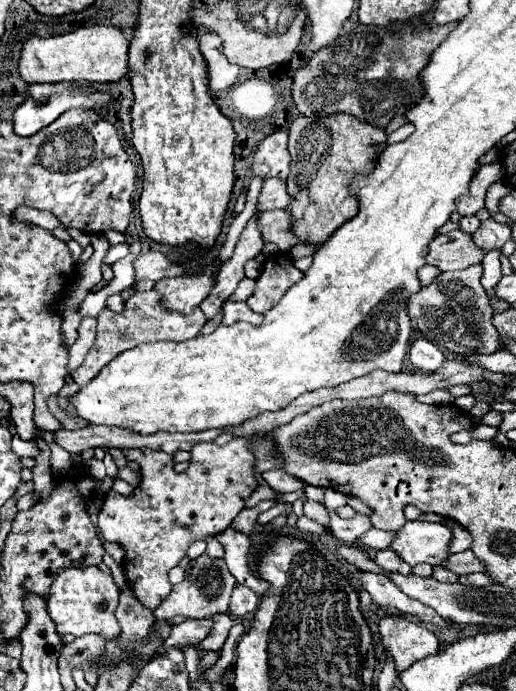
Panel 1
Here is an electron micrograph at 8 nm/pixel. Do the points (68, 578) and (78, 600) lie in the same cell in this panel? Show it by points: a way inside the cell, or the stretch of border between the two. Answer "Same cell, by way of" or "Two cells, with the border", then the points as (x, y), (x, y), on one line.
Same cell, by way of (82, 595)

